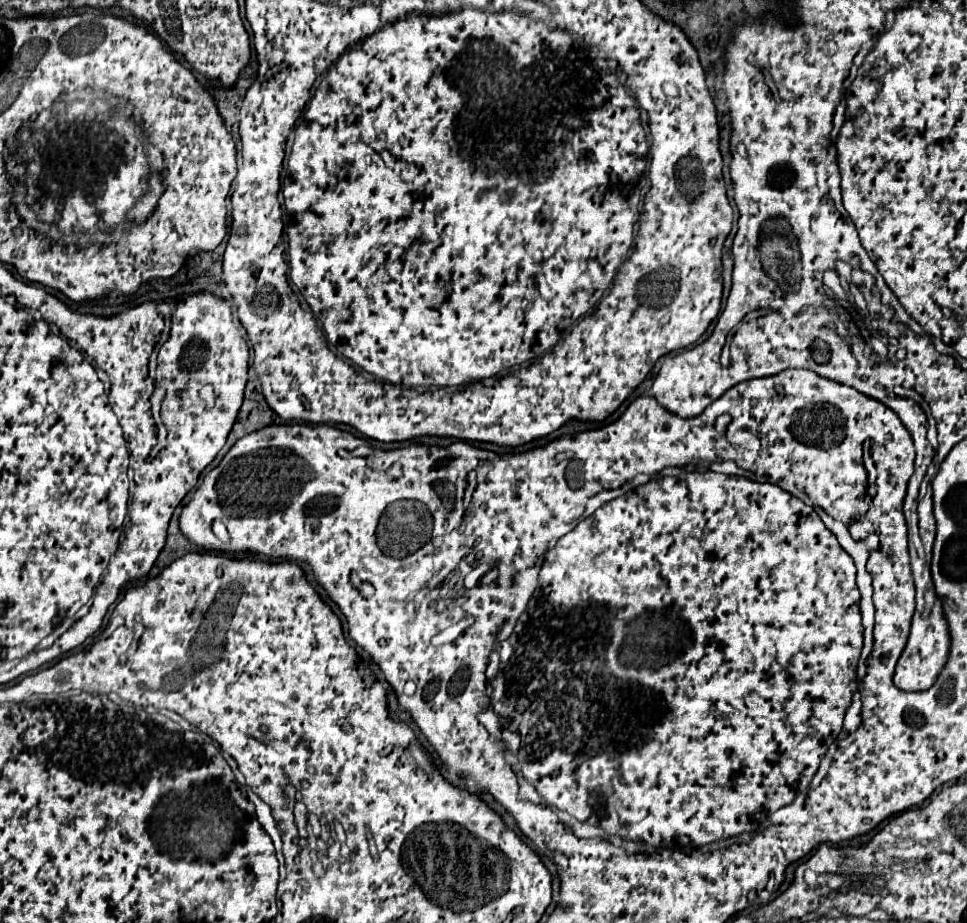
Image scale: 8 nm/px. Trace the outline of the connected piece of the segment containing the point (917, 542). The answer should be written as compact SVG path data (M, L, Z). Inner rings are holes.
M912 523L909 524L908 547L910 547L910 559L912 559L912 574L914 583L916 583L916 613L914 613L914 619L912 619L912 631L910 631L910 639L908 639L908 645L904 649L904 653L900 655L898 659L898 665L896 665L896 675L894 675L894 685L898 689L904 689L904 691L926 691L934 685L934 681L938 679L940 671L946 667L948 663L948 657L950 657L950 629L948 629L948 621L944 617L944 611L942 611L942 601L938 599L936 595L936 589L934 589L934 581L932 581L932 573L930 573L930 559L932 559L932 543L934 543L934 535L932 533L922 533L922 527L920 527L920 533L914 531L912 533Z

